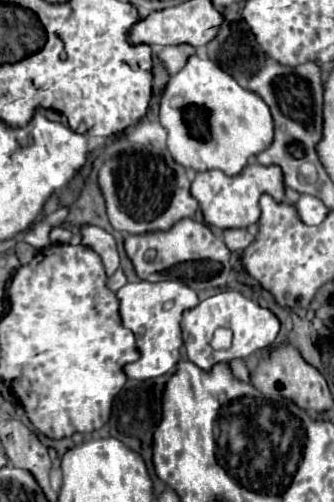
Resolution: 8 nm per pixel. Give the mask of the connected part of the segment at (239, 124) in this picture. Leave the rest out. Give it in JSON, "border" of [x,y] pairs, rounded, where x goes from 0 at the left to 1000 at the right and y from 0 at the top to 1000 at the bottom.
{"border":[[[587,108],[533,147],[509,151],[479,199],[479,247],[503,263],[503,299],[533,327],[587,343],[647,335],[683,351],[719,347],[743,319],[796,299],[820,275],[820,239],[784,195]]]}

